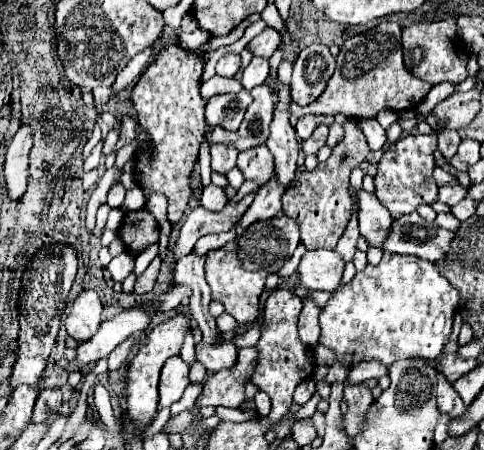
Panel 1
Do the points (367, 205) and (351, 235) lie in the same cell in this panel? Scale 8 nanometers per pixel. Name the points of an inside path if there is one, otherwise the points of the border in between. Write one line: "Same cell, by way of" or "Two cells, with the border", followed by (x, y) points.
Two cells, with the border (354, 201), (357, 202), (357, 218), (360, 235)

